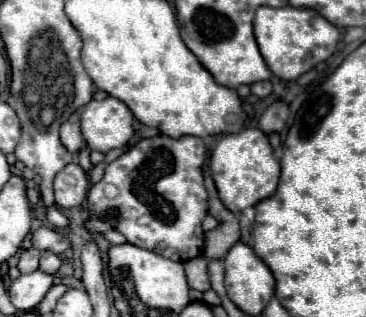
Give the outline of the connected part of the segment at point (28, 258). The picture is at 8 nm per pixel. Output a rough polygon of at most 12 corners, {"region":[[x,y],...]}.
{"region":[[22,251],[18,261],[20,273],[38,269],[40,251]]}

